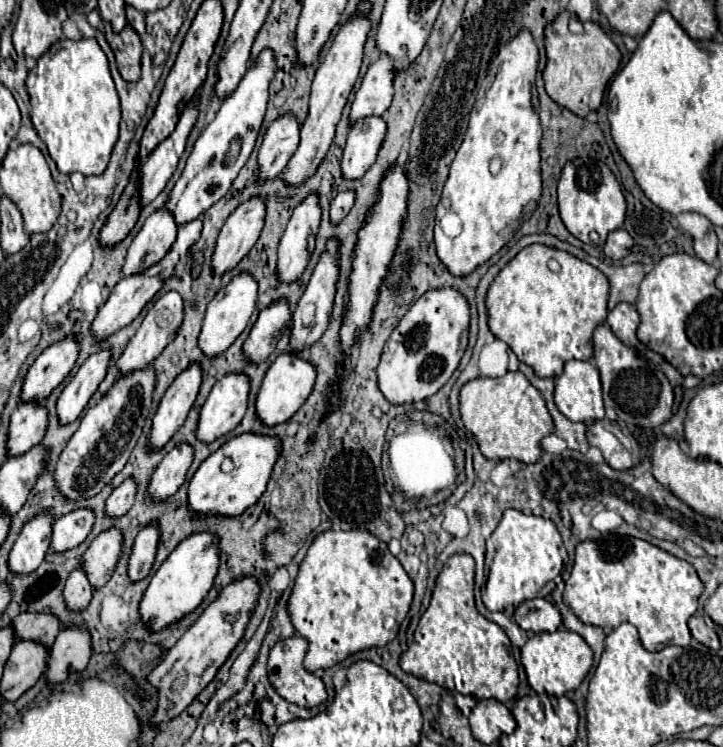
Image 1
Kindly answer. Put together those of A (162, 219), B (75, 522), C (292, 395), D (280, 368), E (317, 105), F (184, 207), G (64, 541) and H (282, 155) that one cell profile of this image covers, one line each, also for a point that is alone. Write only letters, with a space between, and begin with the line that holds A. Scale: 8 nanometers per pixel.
A
B G
C D
E
F
H

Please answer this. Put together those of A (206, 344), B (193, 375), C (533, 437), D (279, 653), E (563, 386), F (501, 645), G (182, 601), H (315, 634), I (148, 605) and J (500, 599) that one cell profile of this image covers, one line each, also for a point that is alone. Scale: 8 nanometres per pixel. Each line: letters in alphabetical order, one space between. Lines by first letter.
A
B
C
D
E
F
G I
H
J

